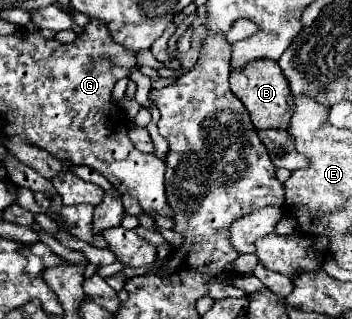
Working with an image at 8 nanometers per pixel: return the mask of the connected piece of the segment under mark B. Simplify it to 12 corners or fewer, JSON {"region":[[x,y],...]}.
{"region":[[274,60],[230,74],[258,130],[288,130],[294,100]]}

